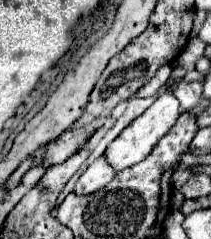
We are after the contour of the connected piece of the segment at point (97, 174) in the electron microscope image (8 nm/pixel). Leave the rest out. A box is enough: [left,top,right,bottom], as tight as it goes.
[74,156,116,194]

